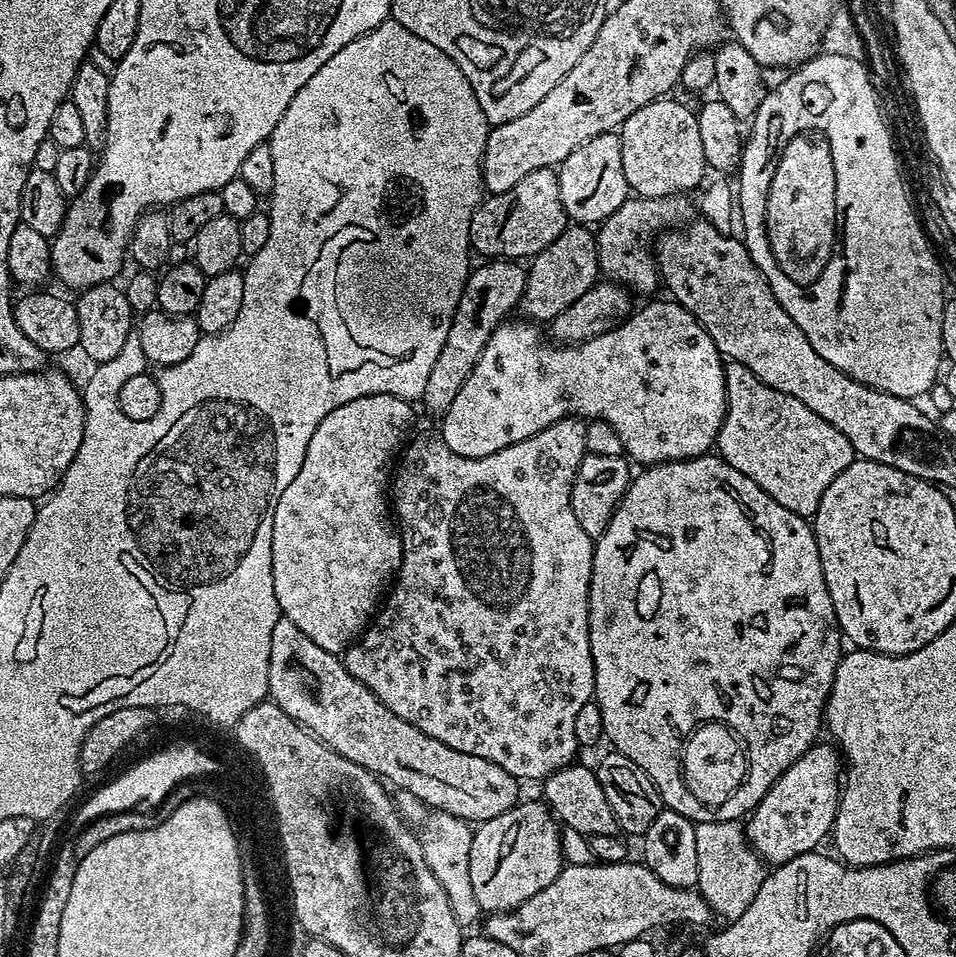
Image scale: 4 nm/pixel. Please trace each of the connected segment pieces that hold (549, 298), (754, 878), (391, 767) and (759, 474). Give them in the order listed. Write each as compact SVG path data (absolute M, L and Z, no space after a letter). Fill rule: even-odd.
M572 224L564 228L546 250L531 257L526 268L524 282L523 315L532 322L550 322L566 306L578 302L586 290L590 290L598 282L601 275L600 259L596 249L596 232L583 224Z
M727 820L726 822L702 822L701 824L696 824L695 827L697 838L698 890L706 898L706 902L712 907L712 911L717 917L725 916L723 919L728 922L736 920L742 914L746 914L750 902L754 902L754 894L758 894L758 890L762 886L766 875L765 861L760 859L755 848L749 844L746 828L743 823L735 820Z
M290 618L272 621L268 651L268 696L330 750L376 773L393 789L409 792L429 809L469 822L506 814L521 799L521 781L478 754L462 754L398 718L350 670L337 653L322 650Z
M725 363L724 377L728 409L715 442L720 459L746 474L750 482L758 482L772 503L786 506L786 510L805 518L815 516L826 486L854 459L846 434L834 430L826 418L818 418L798 398L766 386L746 366Z

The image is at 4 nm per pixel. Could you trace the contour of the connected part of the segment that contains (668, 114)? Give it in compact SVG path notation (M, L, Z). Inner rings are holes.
M661 98L634 110L634 114L630 114L630 118L626 118L626 122L618 129L622 142L622 171L626 173L626 182L637 197L645 200L691 193L691 188L699 189L705 183L704 172L709 171L706 154L702 154L702 137L698 131L696 112L672 99Z

